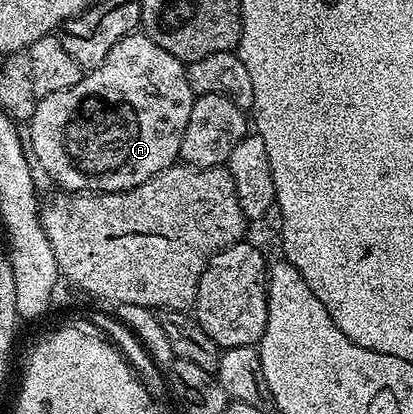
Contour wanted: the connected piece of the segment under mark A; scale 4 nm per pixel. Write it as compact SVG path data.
M135 31L120 39L108 51L104 63L83 75L76 87L64 87L64 91L52 91L52 95L40 99L28 122L32 148L59 190L124 193L179 160L180 143L192 116L195 96L186 78L186 65L168 55L160 43L152 43L145 32Z

